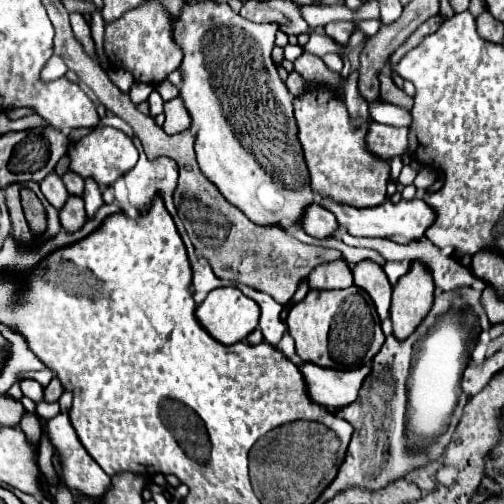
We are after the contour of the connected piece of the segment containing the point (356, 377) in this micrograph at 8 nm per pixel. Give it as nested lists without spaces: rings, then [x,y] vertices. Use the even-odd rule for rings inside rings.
[[[313,362],[299,364],[303,380],[307,384],[307,394],[315,404],[329,410],[339,410],[357,398],[357,392],[369,374],[369,366],[353,370],[333,370],[323,368]]]

